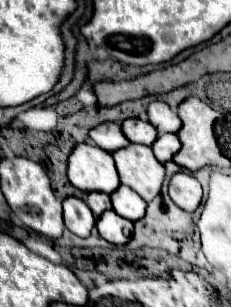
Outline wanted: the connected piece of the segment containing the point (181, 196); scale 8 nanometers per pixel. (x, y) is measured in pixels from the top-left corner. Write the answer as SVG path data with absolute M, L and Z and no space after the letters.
M179 171L169 181L169 195L183 211L195 211L203 199L199 181L185 171Z

